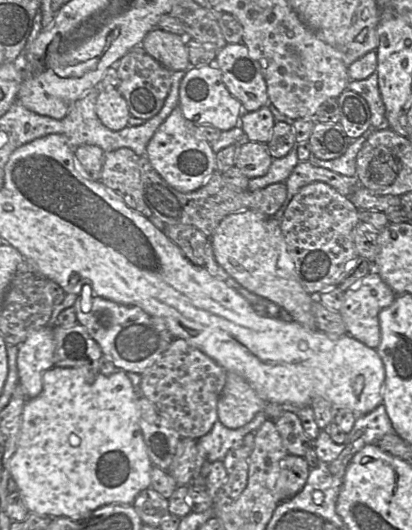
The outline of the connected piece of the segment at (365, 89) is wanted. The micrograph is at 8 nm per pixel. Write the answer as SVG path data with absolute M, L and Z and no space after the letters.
M377 72L363 80L351 80L347 90L360 94L367 101L371 113L372 128L387 127L385 118L386 108L379 90Z

